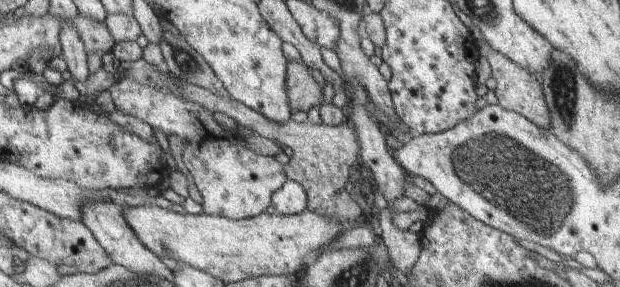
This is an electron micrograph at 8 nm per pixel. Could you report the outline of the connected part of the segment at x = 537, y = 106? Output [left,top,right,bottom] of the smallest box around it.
[486,51,550,128]

